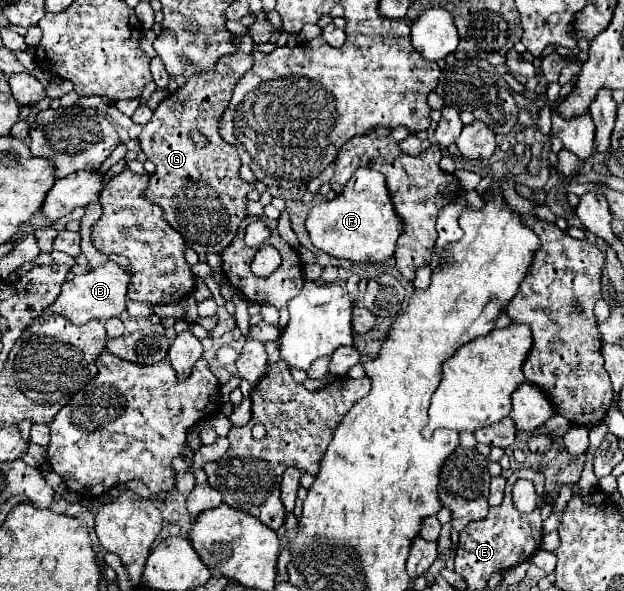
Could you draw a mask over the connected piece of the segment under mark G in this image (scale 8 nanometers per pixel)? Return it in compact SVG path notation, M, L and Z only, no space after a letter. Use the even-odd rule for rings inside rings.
M236 51L232 57L222 57L216 69L196 73L184 87L166 97L140 133L140 147L146 159L156 165L146 195L164 209L164 219L198 255L222 253L222 249L230 245L246 211L246 193L254 189L252 183L240 179L240 157L236 149L218 133L218 121L230 103L232 89L250 67L252 55ZM192 129L208 137L206 149L196 149L190 141L188 133Z

